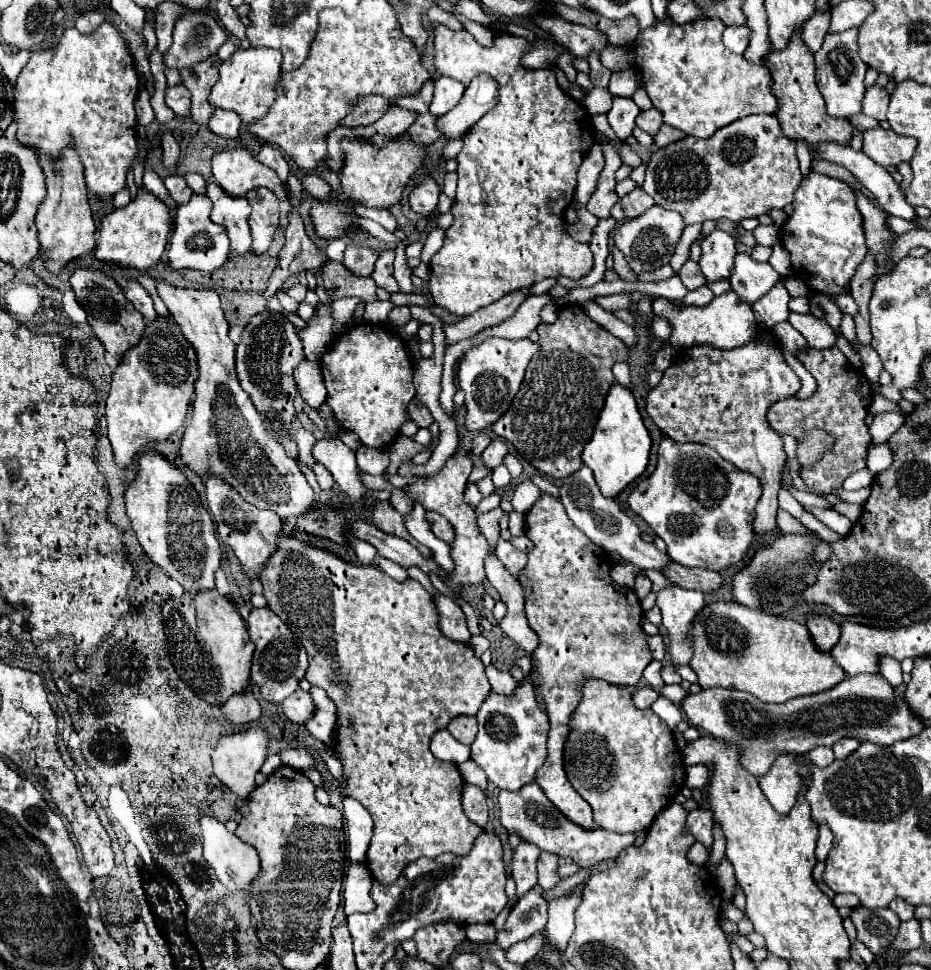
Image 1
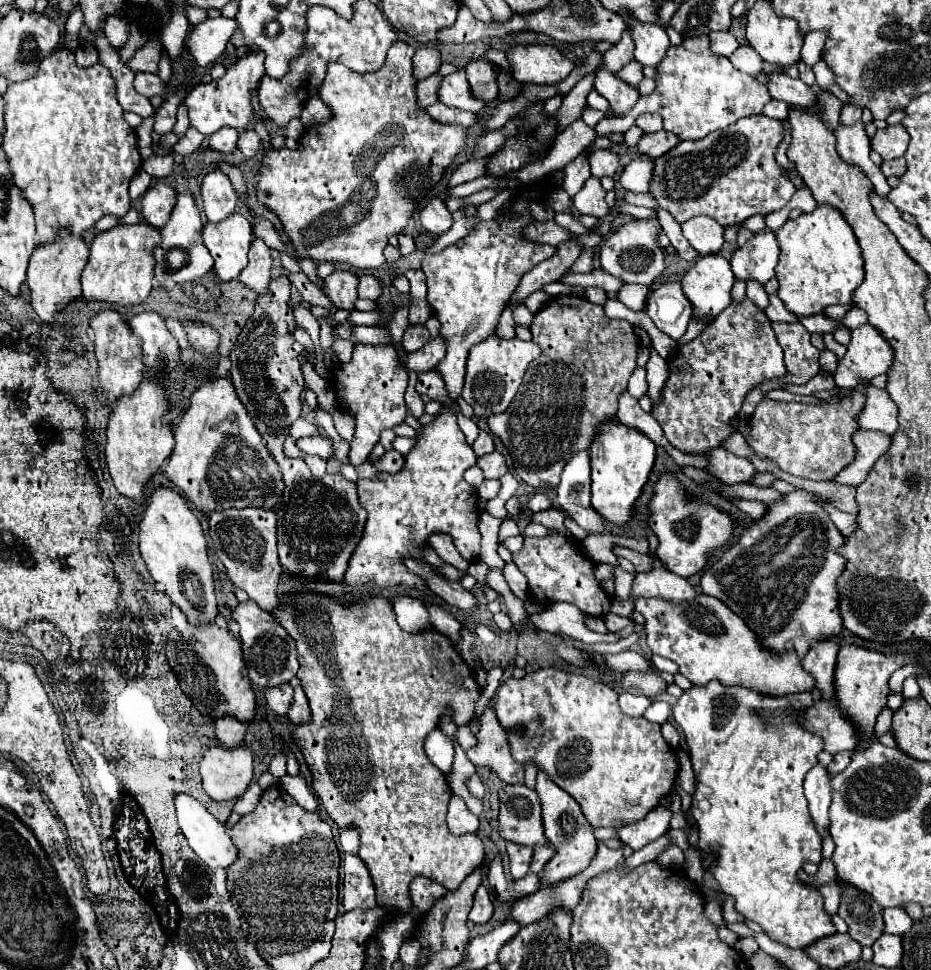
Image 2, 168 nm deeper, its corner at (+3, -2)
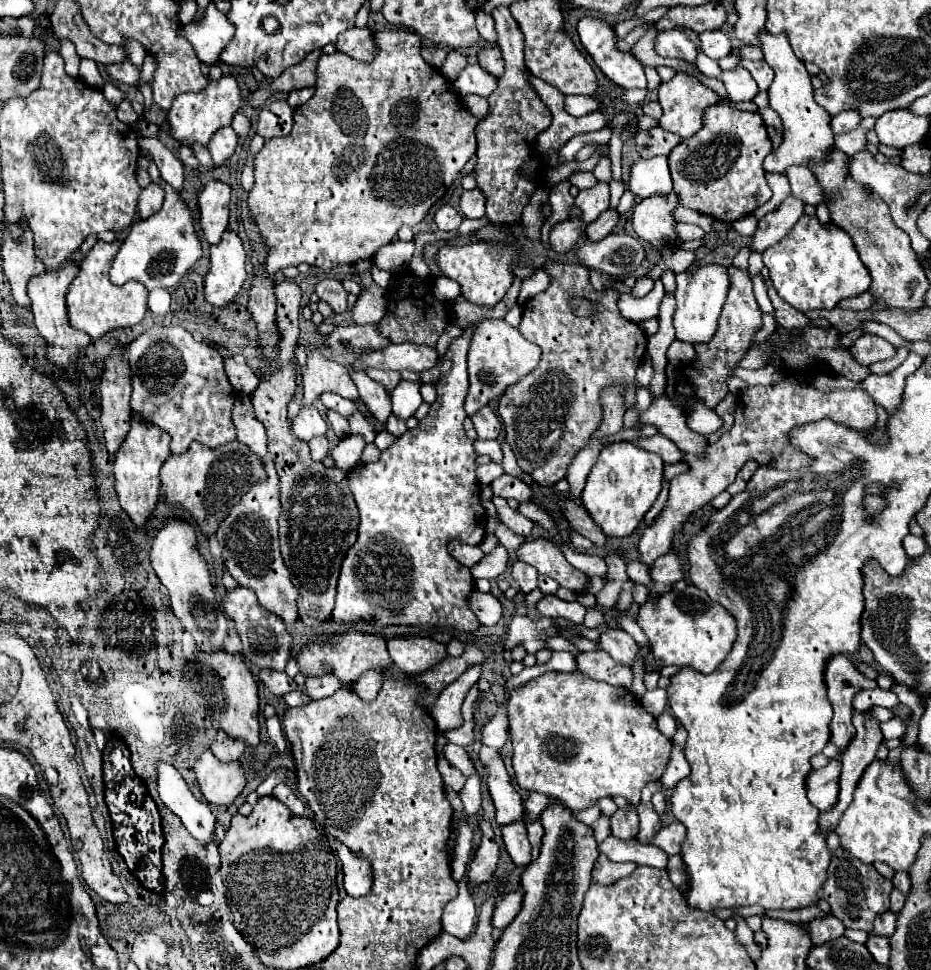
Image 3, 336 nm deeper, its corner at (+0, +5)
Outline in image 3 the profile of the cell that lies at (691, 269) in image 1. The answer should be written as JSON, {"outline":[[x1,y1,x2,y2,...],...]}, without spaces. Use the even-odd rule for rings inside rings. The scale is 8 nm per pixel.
{"outline":[[676,224,676,230,678,234,684,238,684,240,696,240,696,238,704,238,704,230,700,226,694,226,694,224]]}

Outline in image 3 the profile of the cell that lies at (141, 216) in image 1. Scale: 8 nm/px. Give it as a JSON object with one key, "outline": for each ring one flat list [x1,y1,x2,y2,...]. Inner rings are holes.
{"outline":[[120,240,106,244,96,242,96,246,88,252,88,256,80,264,80,272,66,294,66,310,68,310,68,322,72,328,80,328,86,332,92,340,98,340,110,330,126,328,138,324,146,314,146,300,148,290,138,282,128,282,124,286,114,286,108,280,108,270,112,266,112,260,120,248]]}

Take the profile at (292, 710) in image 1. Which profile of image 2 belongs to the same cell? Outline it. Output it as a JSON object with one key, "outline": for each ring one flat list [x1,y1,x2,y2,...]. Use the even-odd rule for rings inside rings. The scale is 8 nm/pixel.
{"outline":[[289,683,281,685,281,687,273,687,273,689,267,689,265,691,265,699,267,699,267,705,273,713,277,715,287,715,291,703,293,703,293,687]]}

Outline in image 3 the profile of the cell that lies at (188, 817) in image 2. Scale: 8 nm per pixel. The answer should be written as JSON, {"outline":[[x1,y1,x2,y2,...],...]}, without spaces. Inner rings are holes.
{"outline":[[166,762,156,764,156,782,160,800,166,804,166,808,170,808,182,820,186,830,200,844,208,844,216,826,216,818,208,804,196,800,180,772]]}

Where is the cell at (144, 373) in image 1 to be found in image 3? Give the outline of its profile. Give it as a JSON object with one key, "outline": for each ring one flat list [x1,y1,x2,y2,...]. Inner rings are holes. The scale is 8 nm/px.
{"outline":[[132,418,132,428,116,452,114,460,114,476,116,476,116,492,122,510,132,518,132,522,140,528,152,516,156,502,160,500,160,468,170,456,170,436,160,428,142,422,140,418]]}

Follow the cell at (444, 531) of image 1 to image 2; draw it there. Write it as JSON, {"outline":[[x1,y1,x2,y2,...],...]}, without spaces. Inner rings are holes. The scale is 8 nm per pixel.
{"outline":[[433,533,429,537,429,545,435,549,435,553,443,561,451,563,455,569,459,569,459,571,467,571,469,569,469,563,457,553,457,549,455,549,455,545,453,545,453,541,451,541,449,535,445,535,445,533]]}

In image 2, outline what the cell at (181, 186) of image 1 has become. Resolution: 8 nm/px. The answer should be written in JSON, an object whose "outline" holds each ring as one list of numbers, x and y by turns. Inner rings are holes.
{"outline":[[157,183,151,189,147,189,147,193,143,195,141,215,149,225,165,227,175,207,175,201,177,201,177,191,165,183]]}

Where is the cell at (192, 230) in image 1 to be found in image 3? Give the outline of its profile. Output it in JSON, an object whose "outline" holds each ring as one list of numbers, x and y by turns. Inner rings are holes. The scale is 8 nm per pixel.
{"outline":[[142,150,142,156,146,156,150,160,148,172,150,172,152,180,166,190,166,200,164,200,162,210,156,216,150,216,146,220,138,220,130,228,130,232,122,240,122,246,120,246,120,250,118,250,118,254,116,254,114,262,112,262,110,280,116,286,126,284,128,280,136,280,136,282,144,284,146,290,172,288,200,260,202,246,200,246,200,238,198,238,198,234,194,230,190,210,184,204,184,200,176,194,174,188,170,188,168,184,164,184,158,178,158,168,156,168,152,156,148,152,144,152,144,150]]}

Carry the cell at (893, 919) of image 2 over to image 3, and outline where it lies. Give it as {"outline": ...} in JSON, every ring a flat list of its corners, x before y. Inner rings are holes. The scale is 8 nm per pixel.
{"outline":[[884,912,884,914,880,914,874,920,874,930,872,930,874,936,886,936,886,938,890,938,894,934,894,930,896,930,896,914]]}

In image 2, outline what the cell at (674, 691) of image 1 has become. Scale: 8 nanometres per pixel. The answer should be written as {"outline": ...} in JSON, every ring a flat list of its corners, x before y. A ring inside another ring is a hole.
{"outline":[[627,671,623,675,623,687,633,695,645,695,645,697,657,697,667,691,667,683,657,675,657,671,649,673]]}

